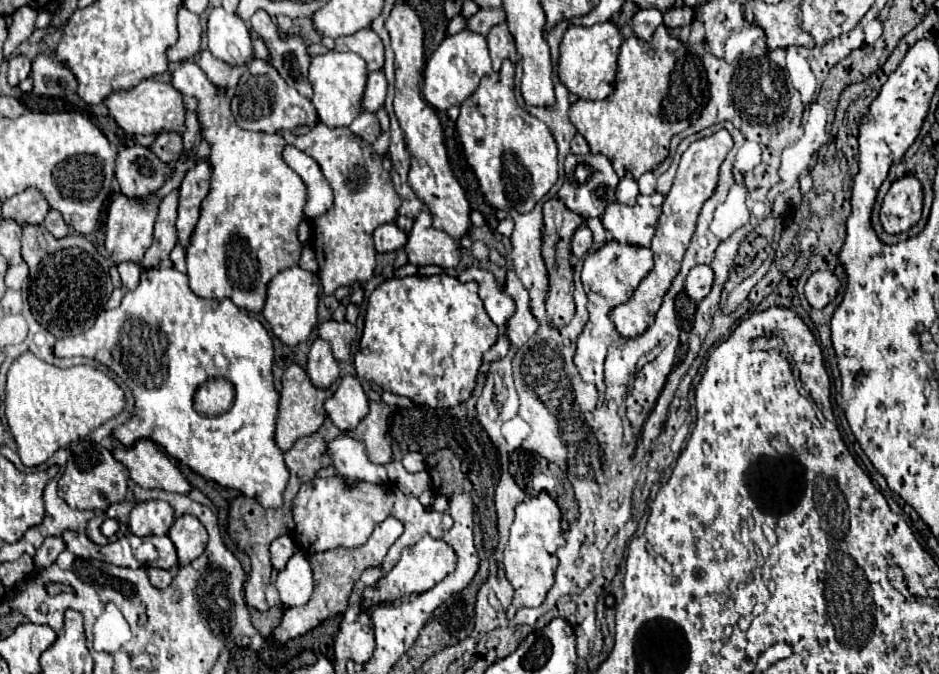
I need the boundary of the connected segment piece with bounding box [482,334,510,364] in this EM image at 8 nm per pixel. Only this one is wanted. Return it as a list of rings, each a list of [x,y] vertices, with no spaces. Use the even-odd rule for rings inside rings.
[[[502,334],[500,336],[500,340],[484,354],[484,358],[482,358],[482,362],[484,364],[490,364],[490,362],[494,362],[494,360],[500,360],[500,358],[504,358],[506,356],[506,352],[508,352],[508,348],[510,348],[510,342],[506,340],[506,334]]]

